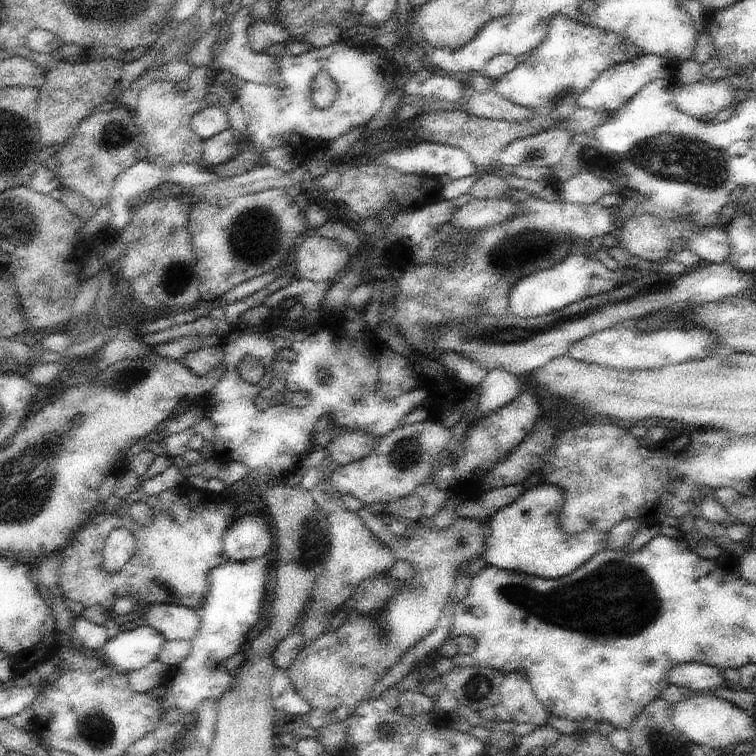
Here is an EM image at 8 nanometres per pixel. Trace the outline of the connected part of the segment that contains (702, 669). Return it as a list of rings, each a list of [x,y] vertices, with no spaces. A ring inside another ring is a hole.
[[[686,662],[674,666],[668,674],[668,683],[696,692],[716,690],[726,684],[724,673],[709,664]]]

